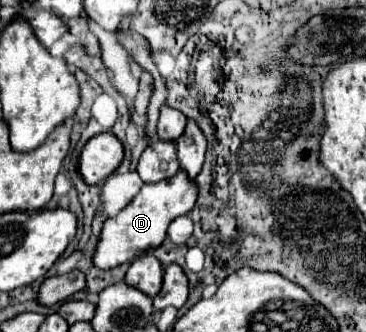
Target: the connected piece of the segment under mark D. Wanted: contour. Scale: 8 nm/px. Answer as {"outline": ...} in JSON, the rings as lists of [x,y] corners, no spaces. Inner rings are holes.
{"outline":[[[178,170],[174,178],[162,180],[158,184],[144,184],[134,200],[114,218],[108,218],[102,228],[102,236],[94,254],[94,264],[102,270],[116,268],[128,260],[138,258],[140,254],[158,248],[166,238],[168,224],[186,212],[190,212],[198,198],[196,180],[188,178],[184,170]]]}

